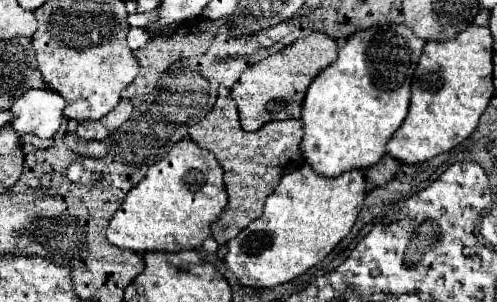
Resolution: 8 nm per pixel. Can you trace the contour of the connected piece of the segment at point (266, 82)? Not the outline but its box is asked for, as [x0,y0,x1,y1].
[232,33,336,131]

